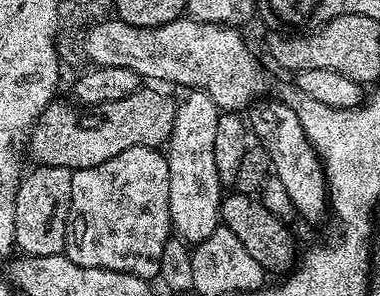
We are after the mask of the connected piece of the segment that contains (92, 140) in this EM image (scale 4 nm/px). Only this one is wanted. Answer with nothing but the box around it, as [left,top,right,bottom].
[28,88,178,172]

